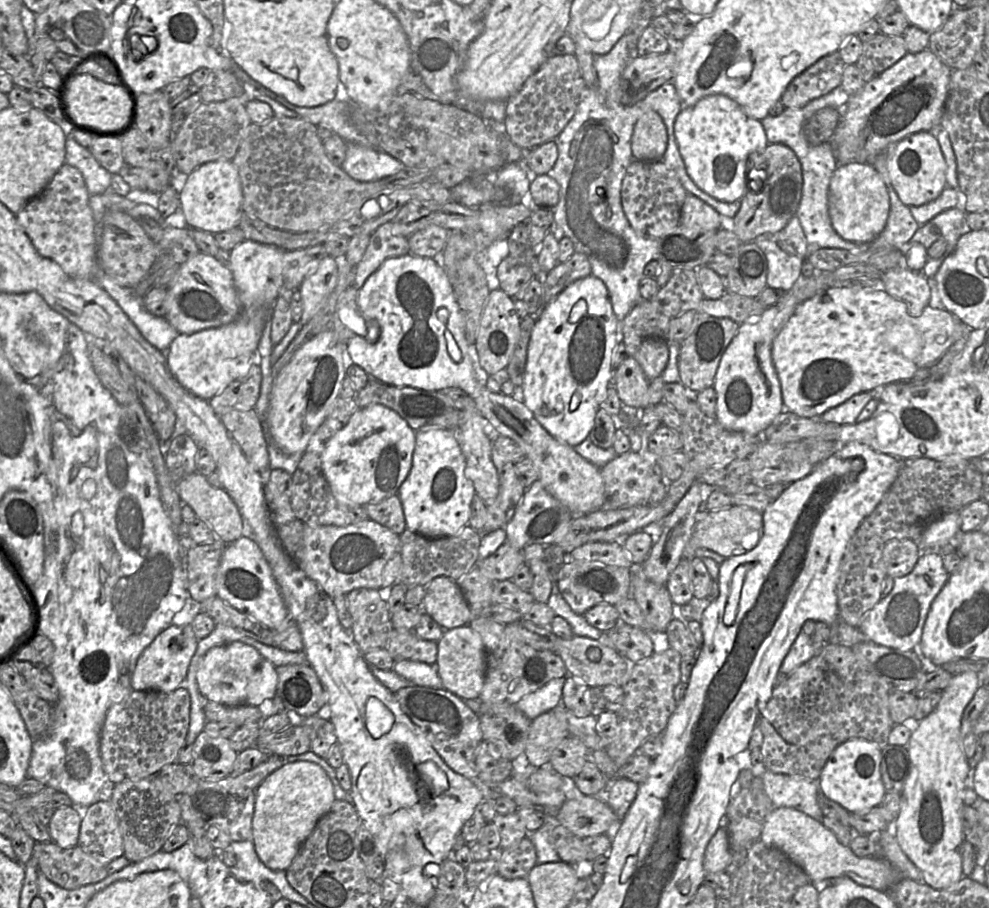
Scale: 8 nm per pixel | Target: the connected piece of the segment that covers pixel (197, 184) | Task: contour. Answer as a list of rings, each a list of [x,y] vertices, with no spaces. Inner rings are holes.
[[[231,160],[207,162],[181,181],[179,206],[192,229],[217,234],[239,227],[243,211],[243,192],[237,167]]]

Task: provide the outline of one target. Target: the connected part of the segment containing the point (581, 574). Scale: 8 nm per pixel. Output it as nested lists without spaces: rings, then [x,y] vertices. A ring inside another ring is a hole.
[[[569,562],[565,563],[558,574],[558,590],[578,615],[584,615],[590,608],[607,603],[615,606],[629,597],[630,571],[627,568],[605,565],[601,562]]]

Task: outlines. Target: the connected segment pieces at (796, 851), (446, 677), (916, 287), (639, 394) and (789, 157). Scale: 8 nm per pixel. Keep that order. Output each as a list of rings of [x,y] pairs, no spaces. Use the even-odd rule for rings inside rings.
[[[774,808],[765,820],[759,841],[784,852],[804,870],[812,884],[827,878],[849,877],[861,886],[886,891],[901,878],[900,871],[884,857],[856,856],[820,822],[792,808]]]
[[[468,626],[443,630],[443,636],[437,642],[437,671],[443,687],[461,698],[478,699],[482,691],[487,661],[481,636]]]
[[[896,267],[883,276],[885,291],[909,307],[925,307],[931,300],[929,278],[921,271]]]
[[[627,357],[616,369],[615,389],[625,408],[643,410],[643,397],[646,395],[650,381],[641,366],[633,357]]]
[[[769,143],[761,156],[764,158],[765,180],[763,182],[762,176],[757,173],[748,182],[749,191],[741,198],[740,209],[730,222],[730,228],[742,243],[753,242],[761,234],[776,233],[783,229],[796,214],[802,196],[802,168],[791,148],[782,143]],[[750,188],[756,191],[752,193]]]

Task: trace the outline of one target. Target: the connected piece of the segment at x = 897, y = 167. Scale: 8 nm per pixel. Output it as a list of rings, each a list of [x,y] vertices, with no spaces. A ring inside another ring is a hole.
[[[930,132],[909,135],[885,151],[889,154],[888,172],[893,187],[908,207],[930,203],[946,188],[946,161],[937,138]]]

